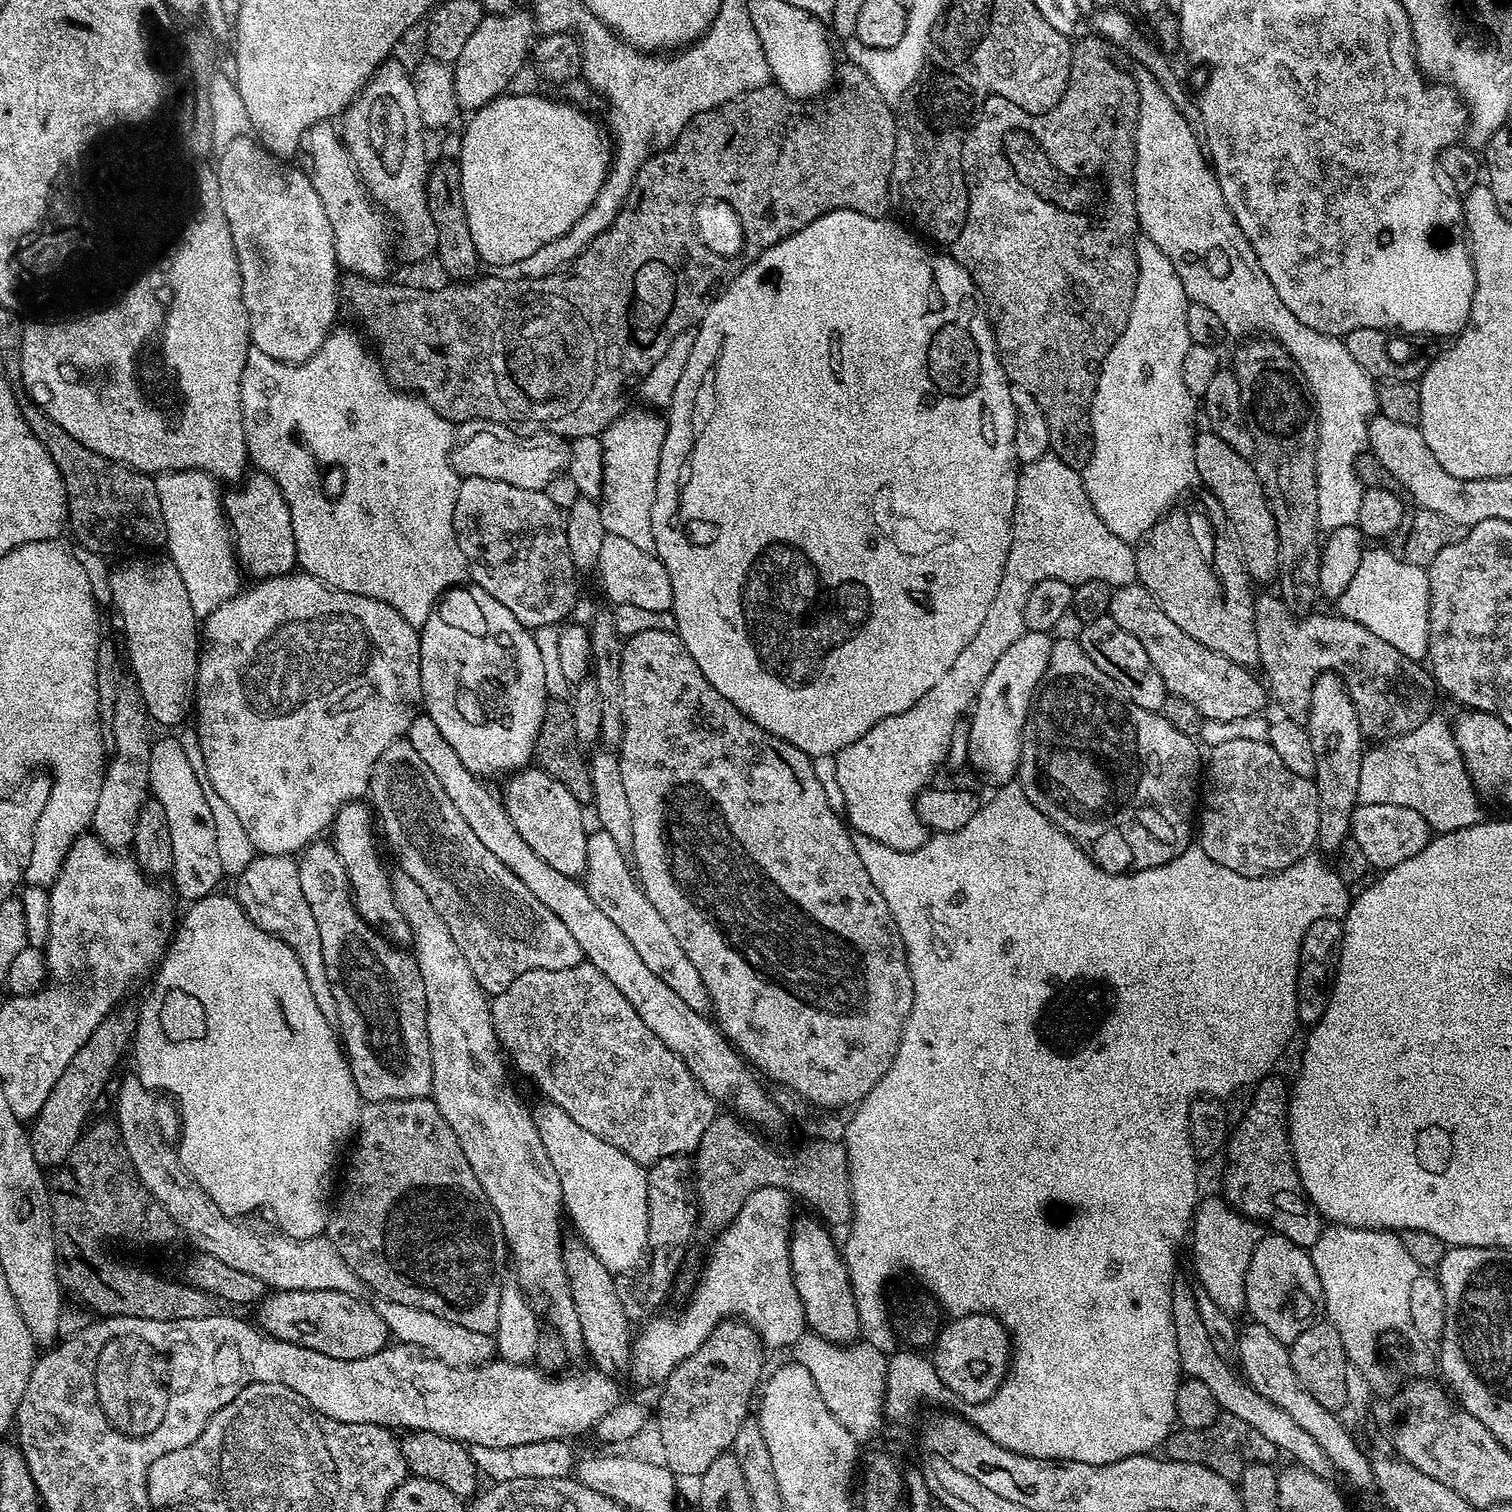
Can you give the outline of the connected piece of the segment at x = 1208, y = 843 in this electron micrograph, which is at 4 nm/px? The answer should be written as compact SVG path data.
M1235 739L1234 742L1222 742L1222 746L1214 746L1207 753L1202 803L1198 808L1198 847L1206 850L1206 854L1214 858L1220 868L1234 870L1234 874L1243 876L1273 876L1275 872L1294 866L1294 862L1317 847L1318 826L1318 798L1314 780L1294 774L1268 741Z

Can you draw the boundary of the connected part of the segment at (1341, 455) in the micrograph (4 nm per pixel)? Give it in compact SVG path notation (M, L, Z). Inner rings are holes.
M1137 67L1134 79L1140 95L1140 117L1136 120L1136 164L1132 167L1132 184L1136 188L1136 218L1139 227L1143 235L1149 236L1158 250L1170 258L1189 301L1214 310L1229 337L1248 338L1253 334L1267 334L1288 351L1314 405L1318 518L1321 529L1331 530L1355 524L1365 489L1356 476L1356 459L1365 451L1368 443L1368 422L1377 411L1377 385L1372 384L1373 377L1369 372L1354 362L1343 339L1315 332L1310 330L1310 326L1302 326L1302 322L1298 322L1298 318L1286 310L1274 286L1257 264L1252 247L1236 224L1236 219L1230 214L1216 181L1216 173L1210 167L1209 157L1198 136L1196 141L1187 118L1180 113L1176 105L1179 103L1158 86L1150 70Z

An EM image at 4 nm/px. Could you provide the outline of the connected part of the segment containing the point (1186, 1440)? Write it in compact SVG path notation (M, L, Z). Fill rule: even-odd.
M1221 1414L1214 1423L1205 1428L1177 1427L1162 1445L1162 1452L1169 1460L1201 1464L1217 1472L1222 1478L1236 1482L1240 1475L1248 1469L1249 1464L1272 1464L1278 1449L1275 1448L1254 1426L1242 1422L1242 1418L1234 1418Z

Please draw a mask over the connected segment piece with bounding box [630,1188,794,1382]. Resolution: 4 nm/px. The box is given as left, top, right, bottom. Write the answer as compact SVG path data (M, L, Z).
M759 1188L750 1193L744 1200L744 1205L738 1214L728 1223L727 1228L715 1237L716 1245L712 1248L712 1257L696 1284L696 1293L692 1296L688 1308L677 1314L676 1320L672 1316L656 1314L643 1325L640 1337L635 1337L632 1346L630 1372L640 1380L657 1380L663 1382L668 1379L677 1364L682 1363L719 1325L725 1318L739 1318L760 1335L760 1341L765 1349L780 1350L780 1340L784 1340L784 1292L792 1292L792 1263L788 1257L788 1242L790 1229L794 1223L792 1204L789 1193L780 1188Z

